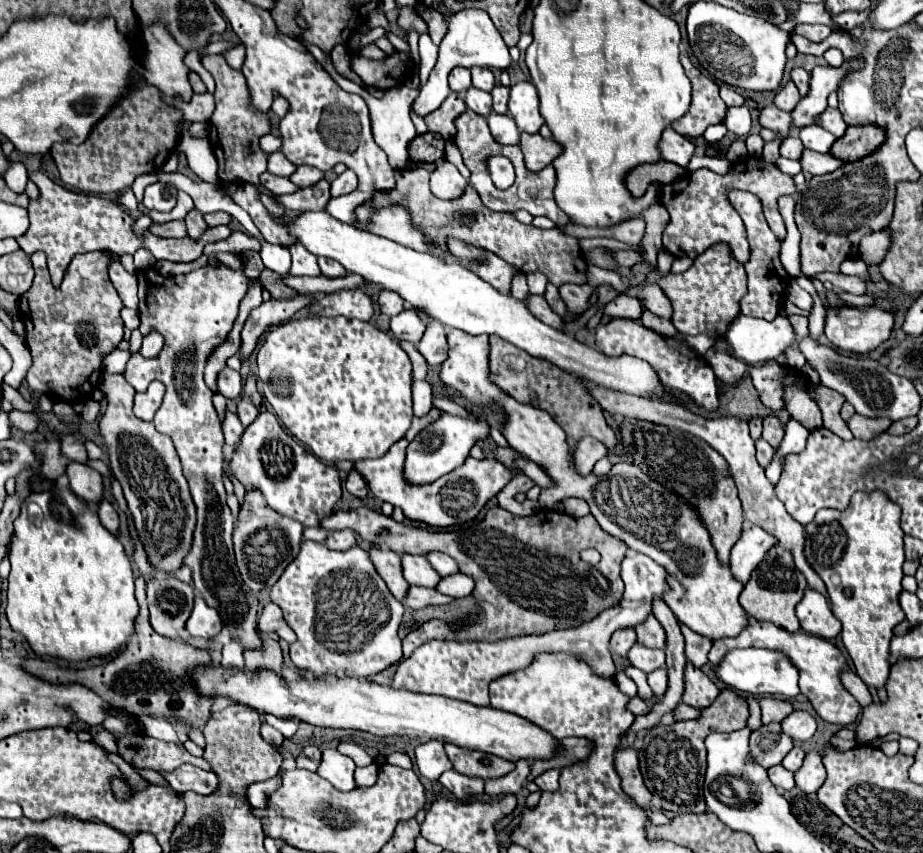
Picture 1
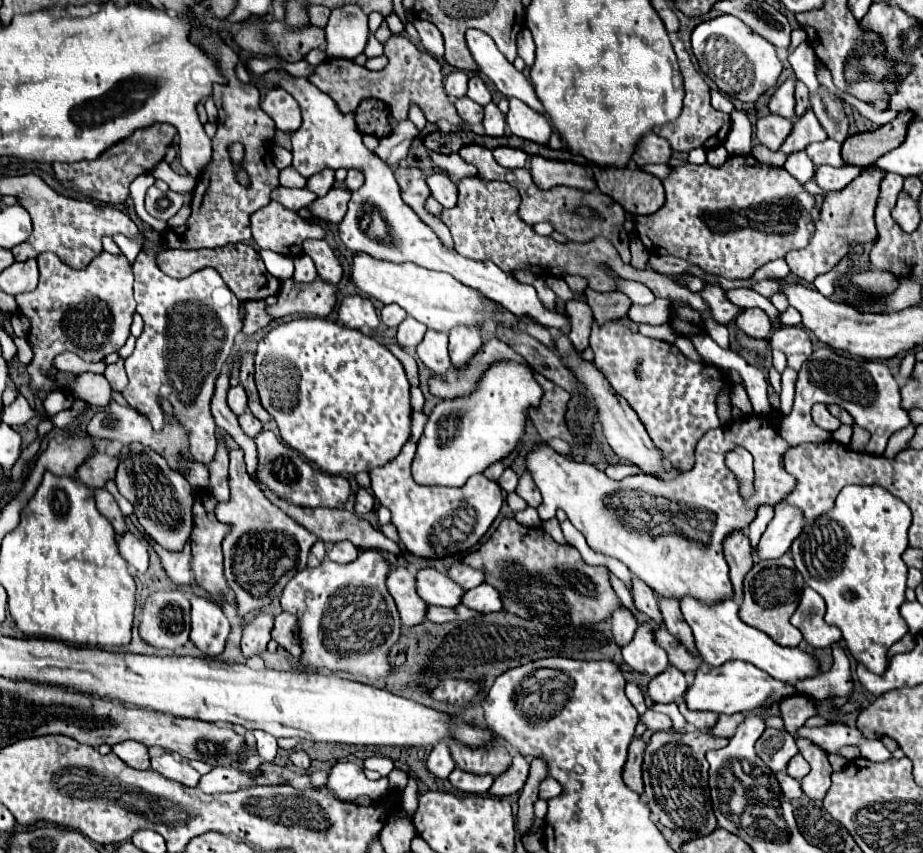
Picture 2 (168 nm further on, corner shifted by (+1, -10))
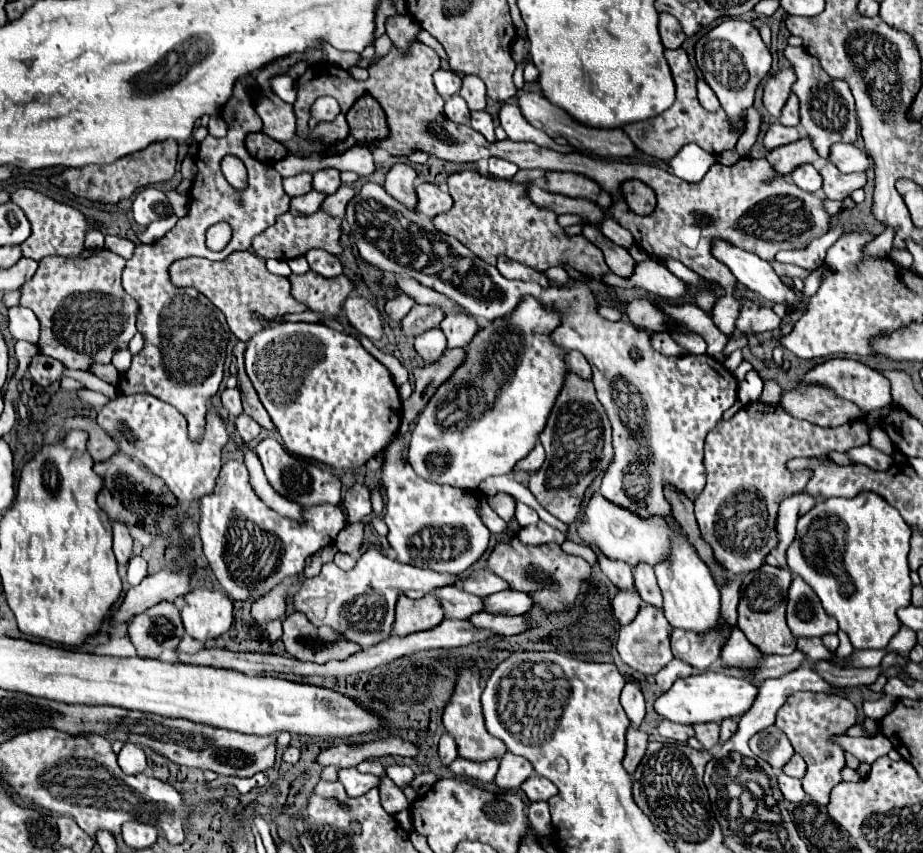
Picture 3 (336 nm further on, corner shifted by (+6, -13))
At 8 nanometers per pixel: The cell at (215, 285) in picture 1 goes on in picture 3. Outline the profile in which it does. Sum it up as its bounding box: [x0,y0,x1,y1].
[119,82,327,440]

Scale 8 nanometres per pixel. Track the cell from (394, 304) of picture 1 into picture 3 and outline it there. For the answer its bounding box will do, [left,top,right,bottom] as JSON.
[385,294,415,320]

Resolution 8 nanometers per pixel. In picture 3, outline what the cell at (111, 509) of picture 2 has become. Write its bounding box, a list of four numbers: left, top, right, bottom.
[113,524,133,568]

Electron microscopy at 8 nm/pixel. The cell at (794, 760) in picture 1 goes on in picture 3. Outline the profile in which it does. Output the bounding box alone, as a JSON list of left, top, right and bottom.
[783,754,805,778]

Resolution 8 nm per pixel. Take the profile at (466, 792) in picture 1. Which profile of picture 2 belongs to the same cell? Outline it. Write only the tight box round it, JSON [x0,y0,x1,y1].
[448,769,494,795]

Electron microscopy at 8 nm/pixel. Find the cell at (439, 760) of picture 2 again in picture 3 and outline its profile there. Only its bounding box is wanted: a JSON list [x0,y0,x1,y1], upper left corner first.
[439,732,457,766]

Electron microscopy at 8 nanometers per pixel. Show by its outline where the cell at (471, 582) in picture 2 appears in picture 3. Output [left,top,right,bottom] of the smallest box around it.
[463,570,509,596]

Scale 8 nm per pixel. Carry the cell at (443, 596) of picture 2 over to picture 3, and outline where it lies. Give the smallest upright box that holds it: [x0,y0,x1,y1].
[435,586,485,620]

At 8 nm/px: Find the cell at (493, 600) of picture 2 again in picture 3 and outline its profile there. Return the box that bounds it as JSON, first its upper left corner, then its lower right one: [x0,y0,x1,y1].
[485,590,535,614]

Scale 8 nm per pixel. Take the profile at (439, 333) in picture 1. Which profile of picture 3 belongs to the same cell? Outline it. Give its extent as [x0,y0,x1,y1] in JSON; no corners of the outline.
[415,326,447,362]

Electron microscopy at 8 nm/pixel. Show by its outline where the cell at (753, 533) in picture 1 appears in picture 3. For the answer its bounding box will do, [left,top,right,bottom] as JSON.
[777,490,817,554]

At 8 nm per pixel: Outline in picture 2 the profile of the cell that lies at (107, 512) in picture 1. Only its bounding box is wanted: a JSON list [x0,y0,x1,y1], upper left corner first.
[118,531,148,573]

